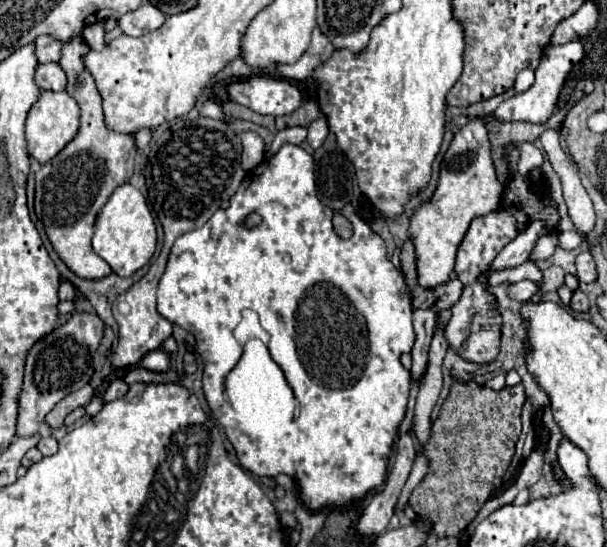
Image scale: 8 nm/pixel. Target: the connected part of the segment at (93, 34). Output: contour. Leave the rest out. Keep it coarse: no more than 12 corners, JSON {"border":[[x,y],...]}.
{"border":[[103,22],[87,25],[83,37],[97,51],[106,45]]}

